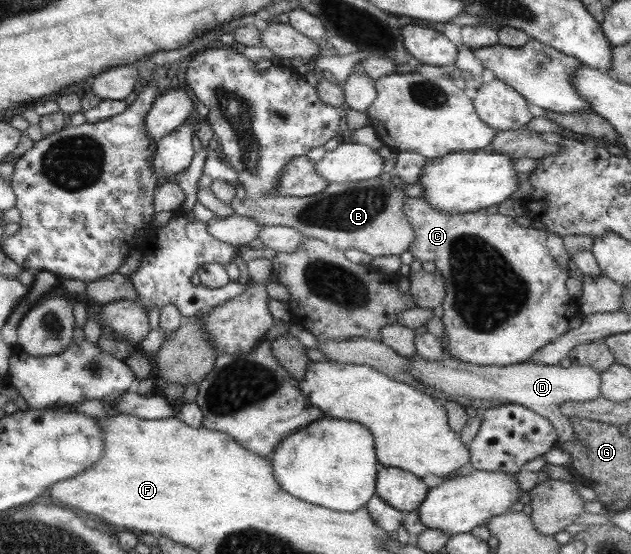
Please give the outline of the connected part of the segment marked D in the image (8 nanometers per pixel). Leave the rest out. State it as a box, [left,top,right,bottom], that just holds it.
[407,354,600,442]

